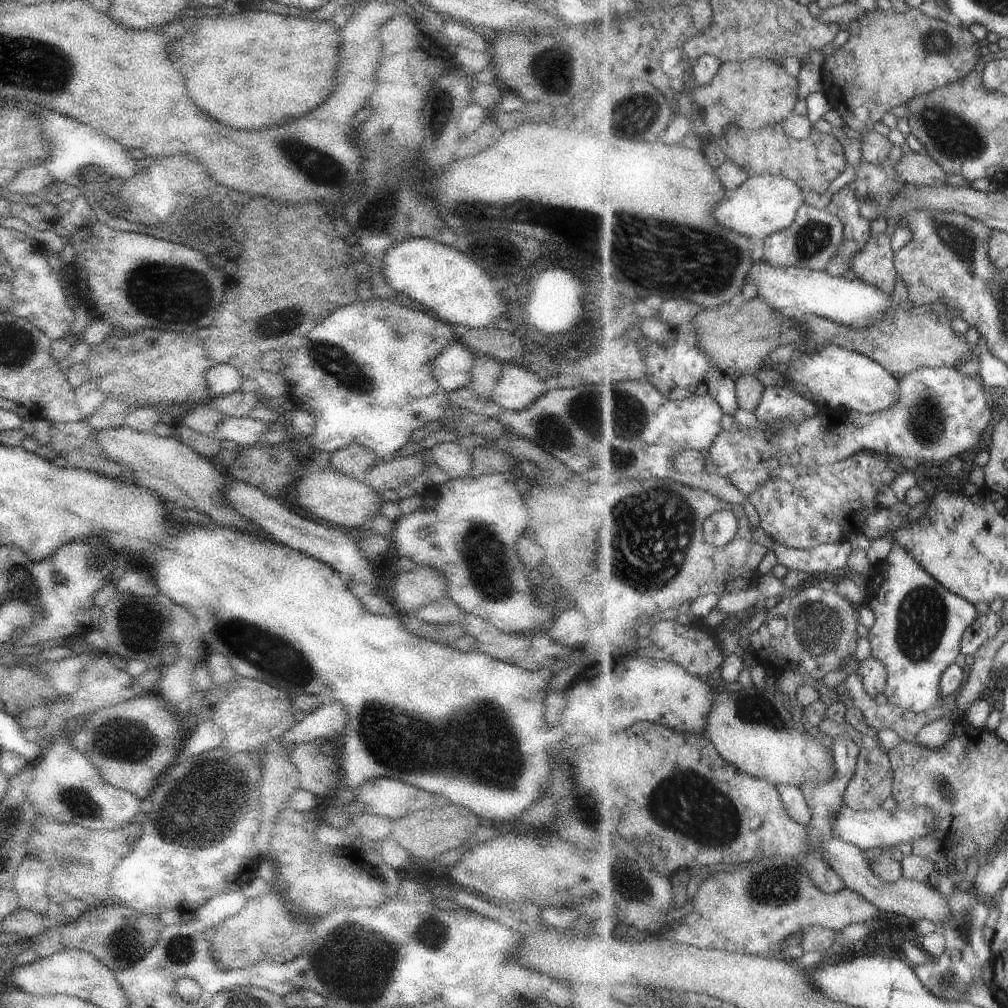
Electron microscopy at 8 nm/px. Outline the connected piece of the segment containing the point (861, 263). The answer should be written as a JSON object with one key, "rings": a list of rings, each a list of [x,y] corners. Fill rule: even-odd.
{"rings":[[[873,234],[866,247],[853,260],[852,269],[858,278],[894,293],[899,273],[896,256],[892,238],[888,234]]]}

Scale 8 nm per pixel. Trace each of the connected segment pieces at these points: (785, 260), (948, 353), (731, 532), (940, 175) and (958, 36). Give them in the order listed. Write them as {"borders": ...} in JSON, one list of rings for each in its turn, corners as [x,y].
{"borders":[[[[806,203],[792,227],[765,240],[762,260],[766,265],[775,268],[801,267],[826,271],[839,256],[840,248],[843,247],[846,237],[846,224],[839,215],[836,216],[830,210],[820,209]]],[[[945,304],[925,314],[912,314],[907,306],[901,305],[885,320],[863,330],[848,328],[847,325],[837,324],[835,321],[821,317],[806,324],[808,340],[803,343],[812,347],[833,343],[872,358],[892,375],[906,376],[925,367],[958,367],[962,361],[972,355],[970,342],[966,340],[965,335],[960,336],[954,330],[952,319]]],[[[732,511],[716,512],[704,522],[704,540],[720,549],[732,541],[738,532],[739,519]]],[[[905,147],[906,155],[898,164],[895,174],[904,183],[943,186],[948,174],[929,153],[914,151],[911,147]]],[[[893,7],[863,13],[850,24],[848,42],[825,60],[824,92],[836,110],[843,113],[845,125],[862,134],[874,131],[874,126],[896,106],[906,105],[914,98],[942,89],[963,80],[976,71],[982,55],[978,38],[966,26],[951,26],[948,22],[928,16],[922,8],[912,7],[901,12]]]]}

